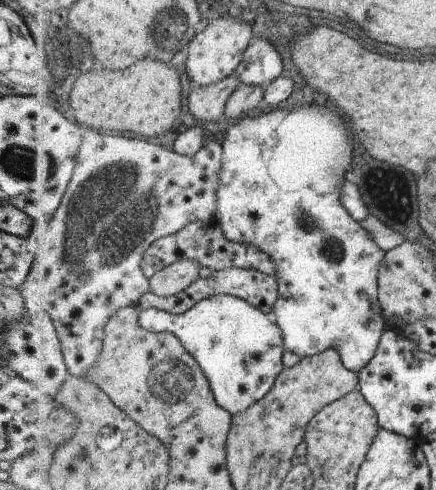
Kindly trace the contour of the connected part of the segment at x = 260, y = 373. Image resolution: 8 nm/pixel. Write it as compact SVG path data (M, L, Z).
M224 294L202 300L184 313L174 315L174 313L168 313L166 309L150 308L139 312L138 318L140 325L148 331L173 333L179 337L192 357L200 363L210 382L216 401L230 413L239 414L250 409L252 405L271 392L276 379L286 366L283 357L287 349L280 326L273 315L265 314L263 310L254 309L254 307L241 297Z

